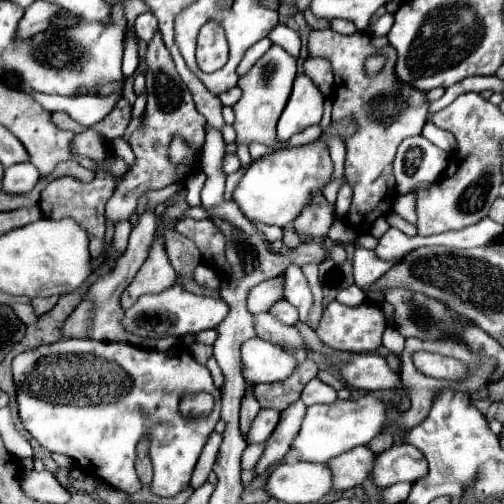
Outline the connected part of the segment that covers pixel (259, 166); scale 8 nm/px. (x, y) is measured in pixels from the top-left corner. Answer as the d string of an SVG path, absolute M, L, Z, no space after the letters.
M353 117L331 121L329 129L313 143L299 147L279 147L277 151L261 155L247 167L247 171L239 179L233 191L233 201L239 205L241 213L249 221L277 227L289 225L309 203L311 193L329 183L329 177L333 173L333 163L329 159L329 145L327 145L329 137L339 137L341 141L347 141L347 137L353 135L357 129L359 125Z

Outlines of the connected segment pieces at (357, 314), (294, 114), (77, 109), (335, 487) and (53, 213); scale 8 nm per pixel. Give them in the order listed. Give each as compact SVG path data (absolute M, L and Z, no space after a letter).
M333 301L323 309L321 321L317 325L317 335L327 347L337 351L351 351L351 353L375 351L381 345L383 331L385 331L385 317L377 303L361 303L357 307L345 307Z
M297 73L293 83L293 93L287 101L287 107L277 123L279 141L289 141L291 135L303 131L309 125L321 121L323 115L323 93L313 85L305 73Z
M33 95L45 109L63 111L83 127L99 123L115 105L113 97L59 97L59 95Z
M363 445L345 451L339 457L329 459L327 467L331 471L331 481L333 481L329 493L343 493L351 487L359 487L367 479L369 469L373 467L373 459L375 459L373 455L375 453L371 453Z
M97 169L95 179L91 183L79 183L73 177L61 177L61 179L51 181L43 189L41 199L39 199L39 207L41 207L43 217L47 217L47 219L65 219L65 217L69 217L69 219L77 221L87 231L91 257L99 257L101 249L103 249L103 235L105 235L105 217L103 217L105 203L113 195L115 185L117 185L117 177L111 175L105 169Z

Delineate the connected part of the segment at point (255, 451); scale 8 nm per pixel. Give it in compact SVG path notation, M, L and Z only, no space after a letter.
M261 443L261 445L247 445L247 449L243 451L243 457L241 457L241 469L255 467L259 457L261 457L261 449L265 449L265 443Z

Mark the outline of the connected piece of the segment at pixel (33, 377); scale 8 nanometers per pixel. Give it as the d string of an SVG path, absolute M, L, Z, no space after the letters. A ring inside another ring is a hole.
M61 339L61 341L53 343L53 345L41 345L41 347L37 347L37 349L31 349L31 351L25 351L25 353L17 355L17 357L13 359L13 379L15 379L15 385L17 385L17 393L19 393L19 395L17 395L17 403L19 403L19 415L21 415L21 419L23 419L25 429L27 429L45 449L49 449L51 453L61 453L61 455L71 457L87 475L95 475L95 477L103 479L107 485L111 485L113 489L123 491L123 493L127 493L127 495L137 493L137 491L141 489L141 483L139 483L137 473L135 473L135 449L137 449L137 443L139 443L139 433L147 433L147 435L149 435L149 441L151 441L151 445L149 445L149 459L151 459L151 463L153 463L151 491L153 491L155 495L161 495L161 497L173 497L173 495L177 495L181 489L189 487L189 479L191 479L191 473L193 473L193 469L195 469L195 465L197 465L197 459L199 459L201 451L203 451L203 445L205 445L207 437L213 433L215 423L219 421L219 415L221 415L221 391L213 385L213 379L211 379L207 367L199 365L199 363L193 359L193 355L189 353L187 347L173 347L173 349L165 351L165 353L159 353L159 351L145 351L145 349L141 349L141 347L135 347L135 345L129 345L129 343L123 343L123 341L115 341L115 343L113 343L113 341L93 341L93 339ZM57 387L79 387L79 389L75 389L75 397L77 397L79 393L83 393L83 395L119 395L119 397L117 397L115 401L109 401L109 403L93 403L93 401L91 401L91 403L87 403L87 405L77 405L77 403L59 403L59 405L57 405ZM197 391L207 391L207 393L211 393L213 399L215 399L215 407L213 407L213 411L211 411L209 415L185 417L185 415L179 411L179 399L181 399L183 393L197 393Z

